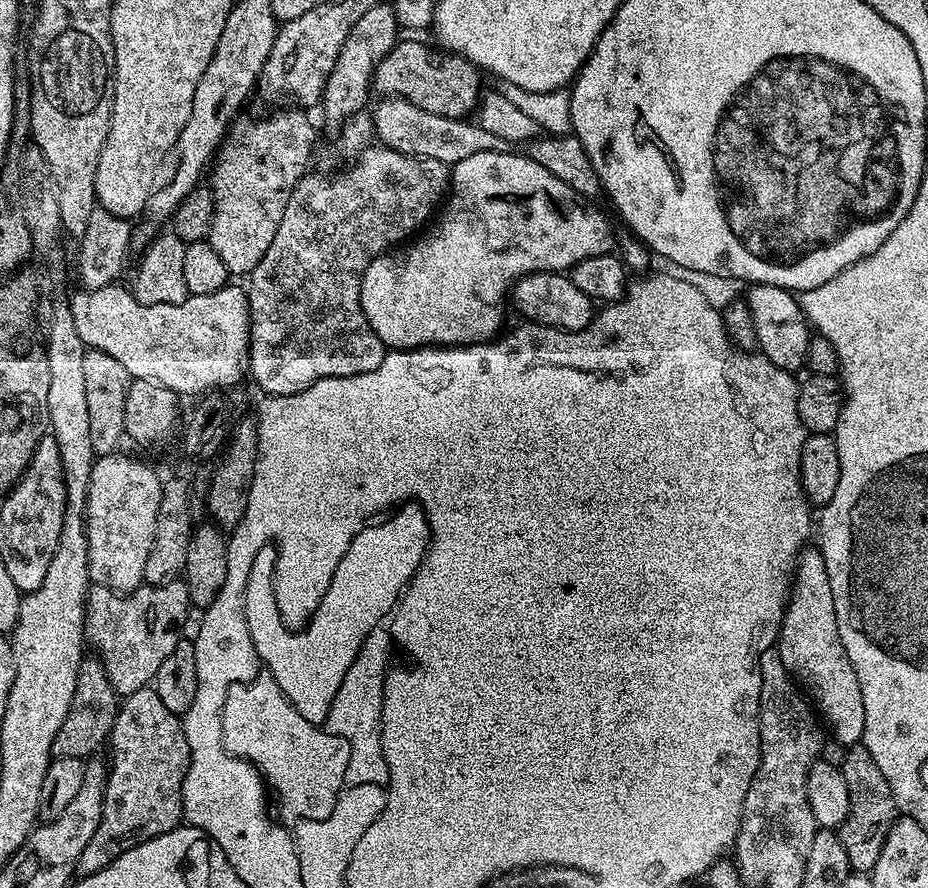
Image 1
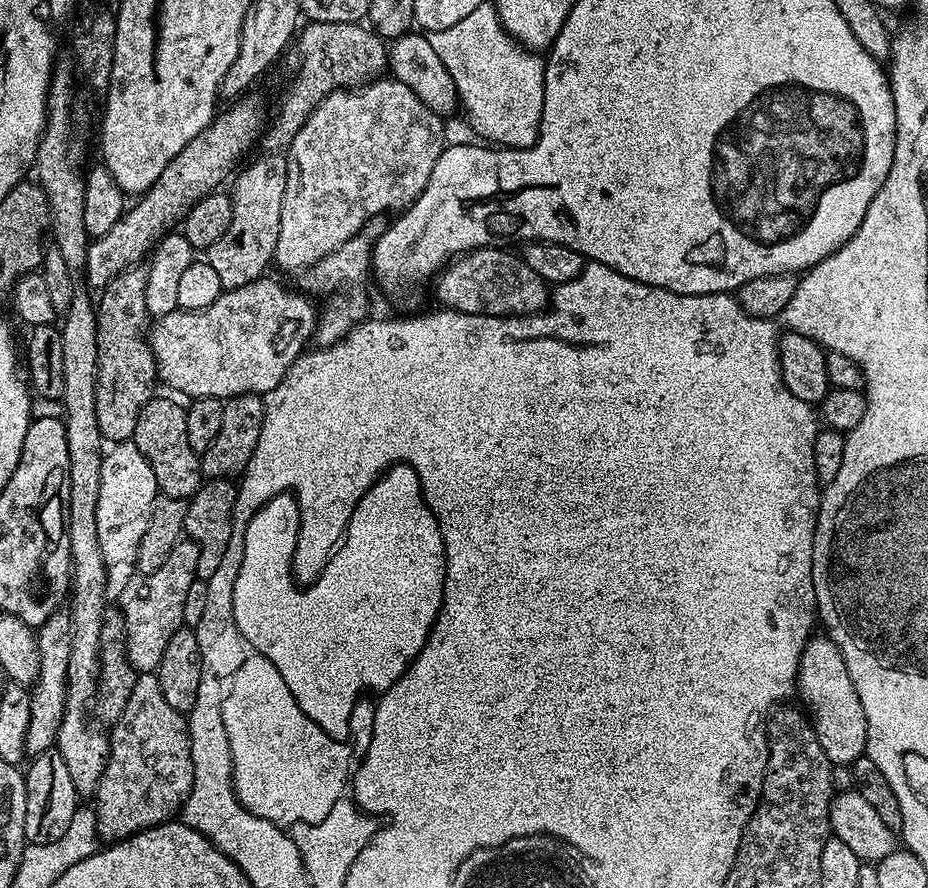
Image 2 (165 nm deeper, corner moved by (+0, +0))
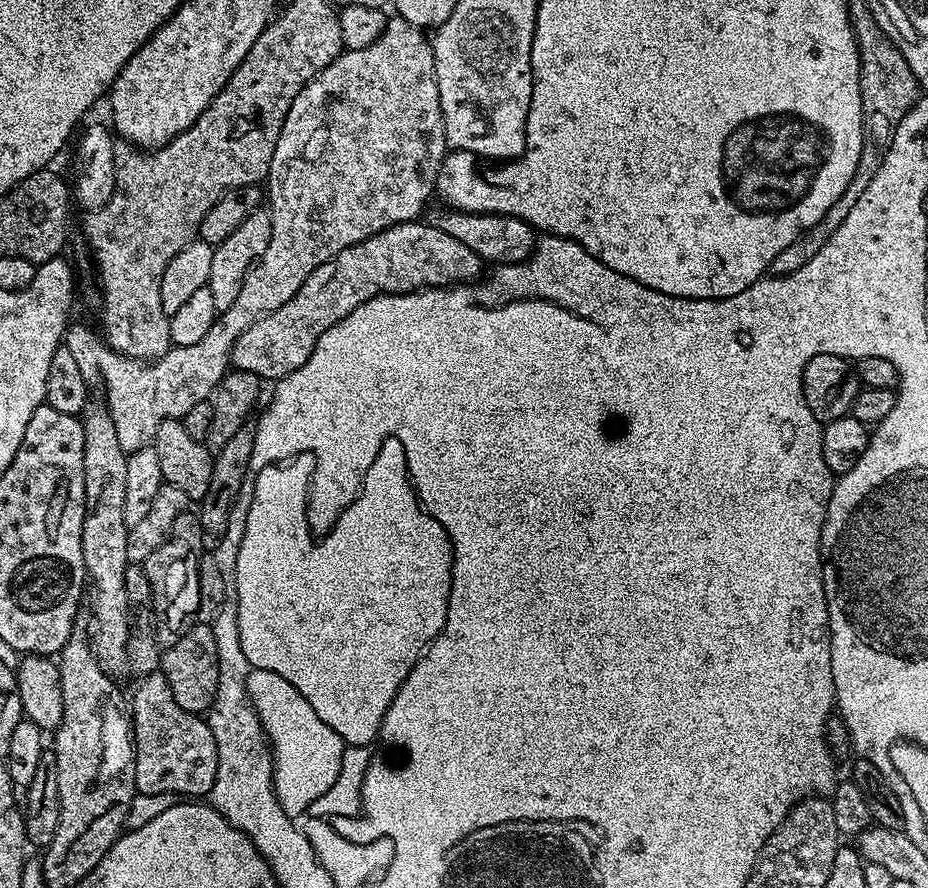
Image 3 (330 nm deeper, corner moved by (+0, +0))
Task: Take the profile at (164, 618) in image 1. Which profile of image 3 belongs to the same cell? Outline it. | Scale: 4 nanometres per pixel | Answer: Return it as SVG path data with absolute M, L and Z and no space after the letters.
M189 510L178 514L171 534L143 562L143 577L152 591L152 610L156 621L156 635L161 645L178 642L184 629L198 610L198 582L200 581L200 558L205 551L206 533L200 527L200 517Z

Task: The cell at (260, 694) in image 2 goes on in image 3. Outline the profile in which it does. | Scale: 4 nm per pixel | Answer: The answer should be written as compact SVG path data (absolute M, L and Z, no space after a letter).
M253 668L246 690L272 750L272 785L278 802L287 816L304 816L311 803L334 785L346 749L344 739L314 714L307 696L298 694L282 674Z

